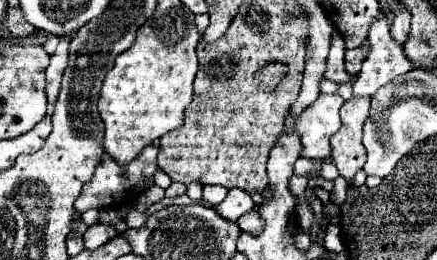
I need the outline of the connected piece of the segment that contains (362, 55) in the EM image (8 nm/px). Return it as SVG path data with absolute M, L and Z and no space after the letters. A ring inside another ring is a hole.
M365 42L365 46L359 46L359 48L353 48L353 50L347 50L345 54L345 68L349 74L359 74L361 72L361 64L363 60L367 58L369 54L369 44Z

